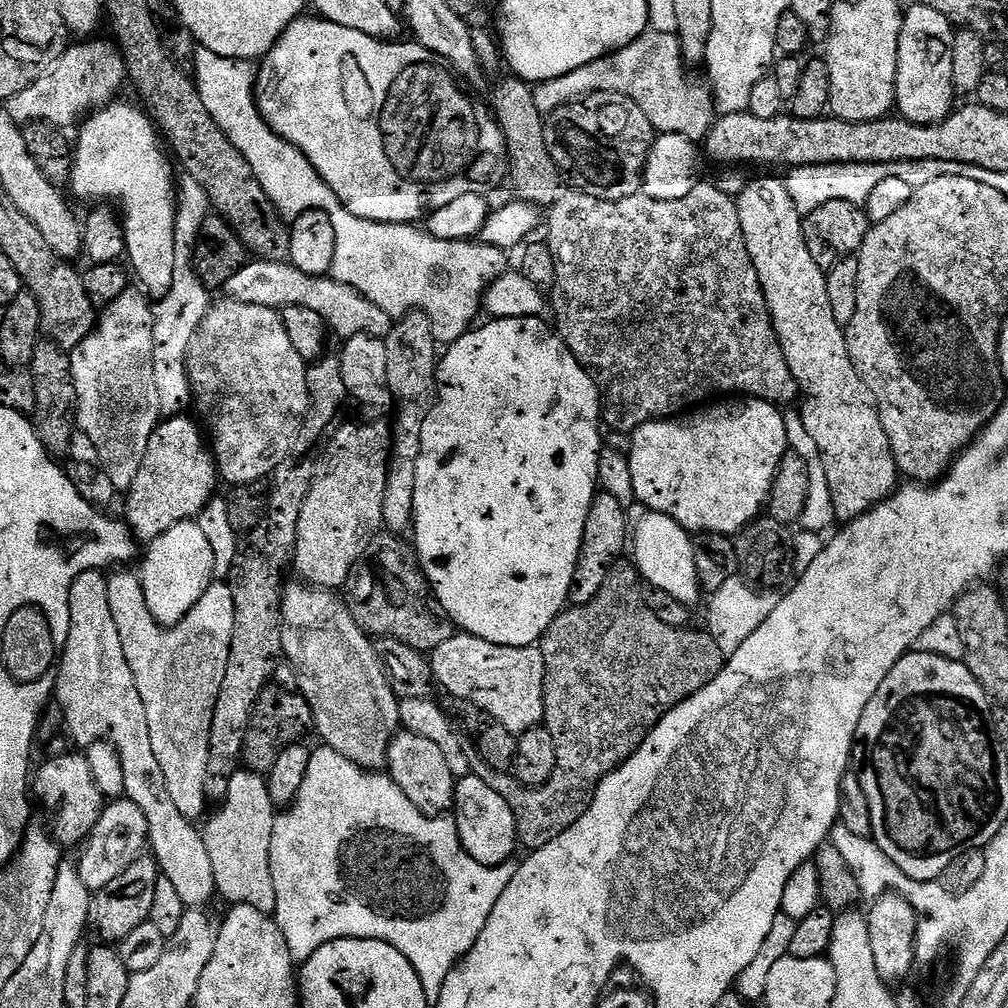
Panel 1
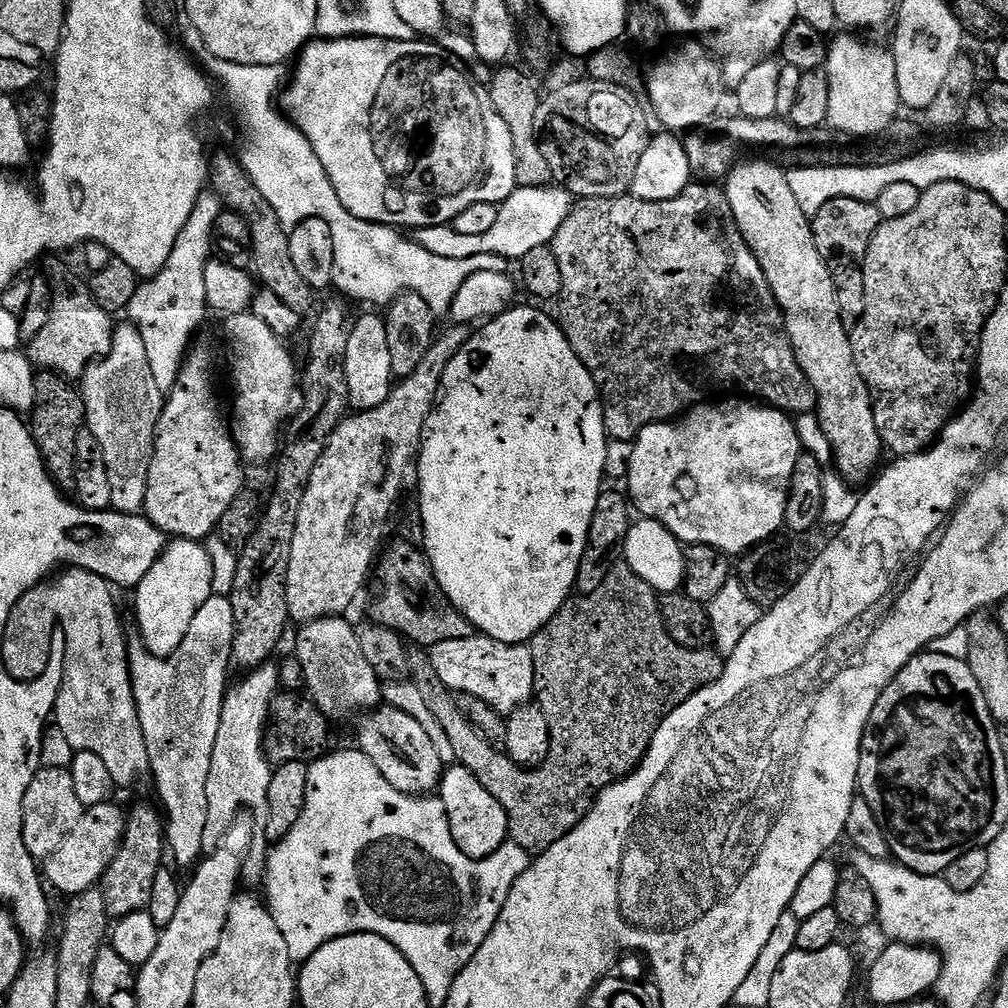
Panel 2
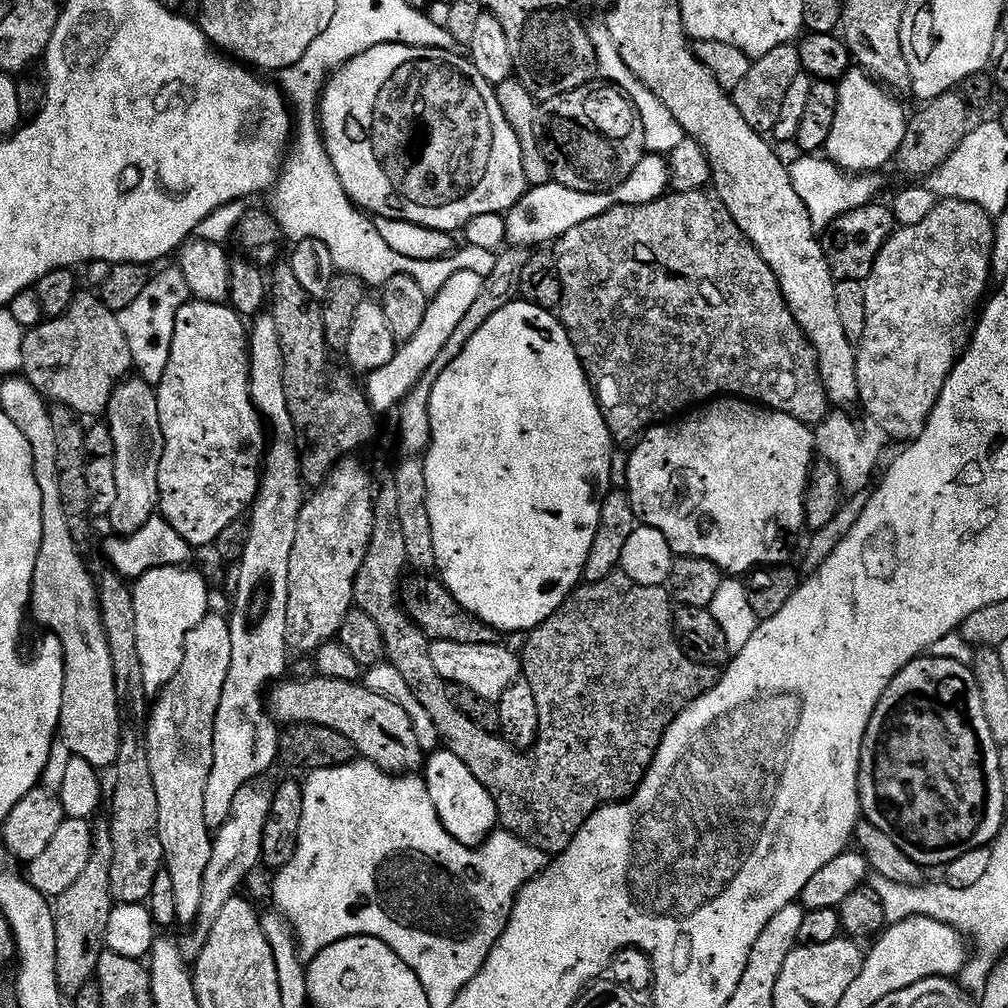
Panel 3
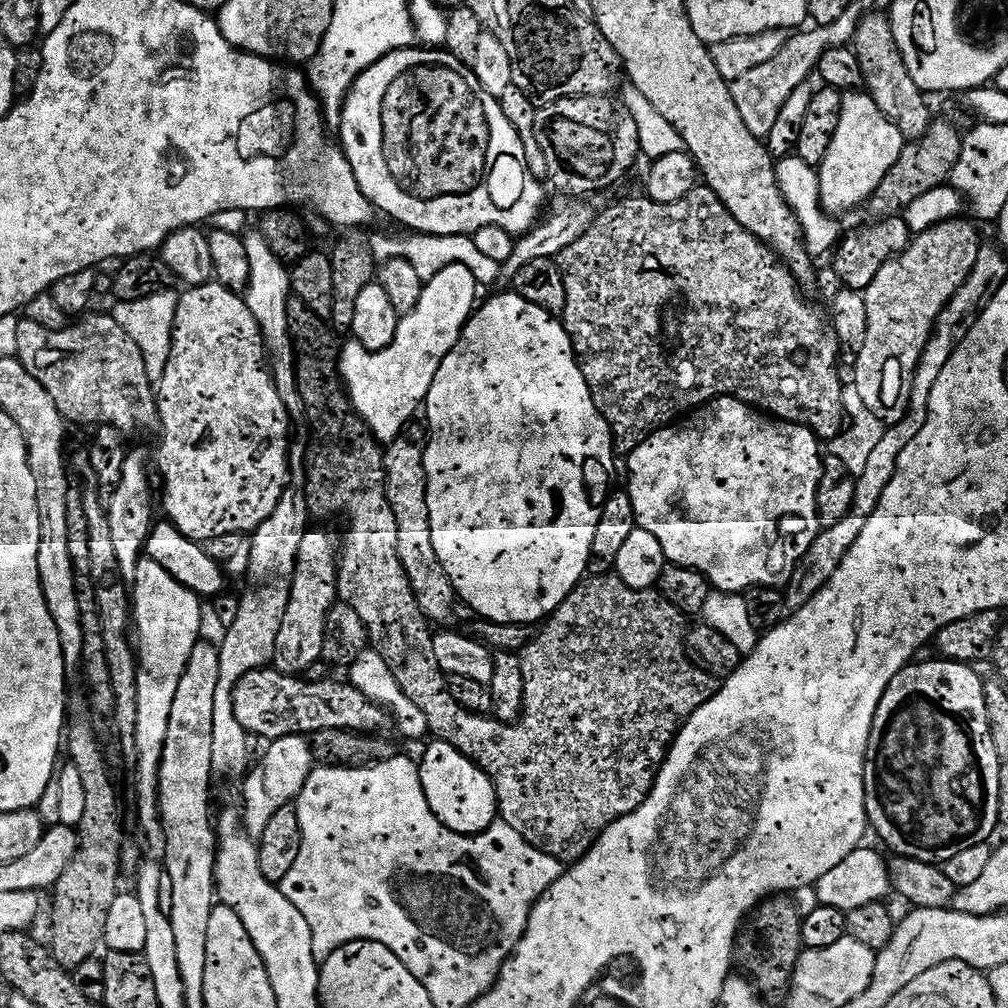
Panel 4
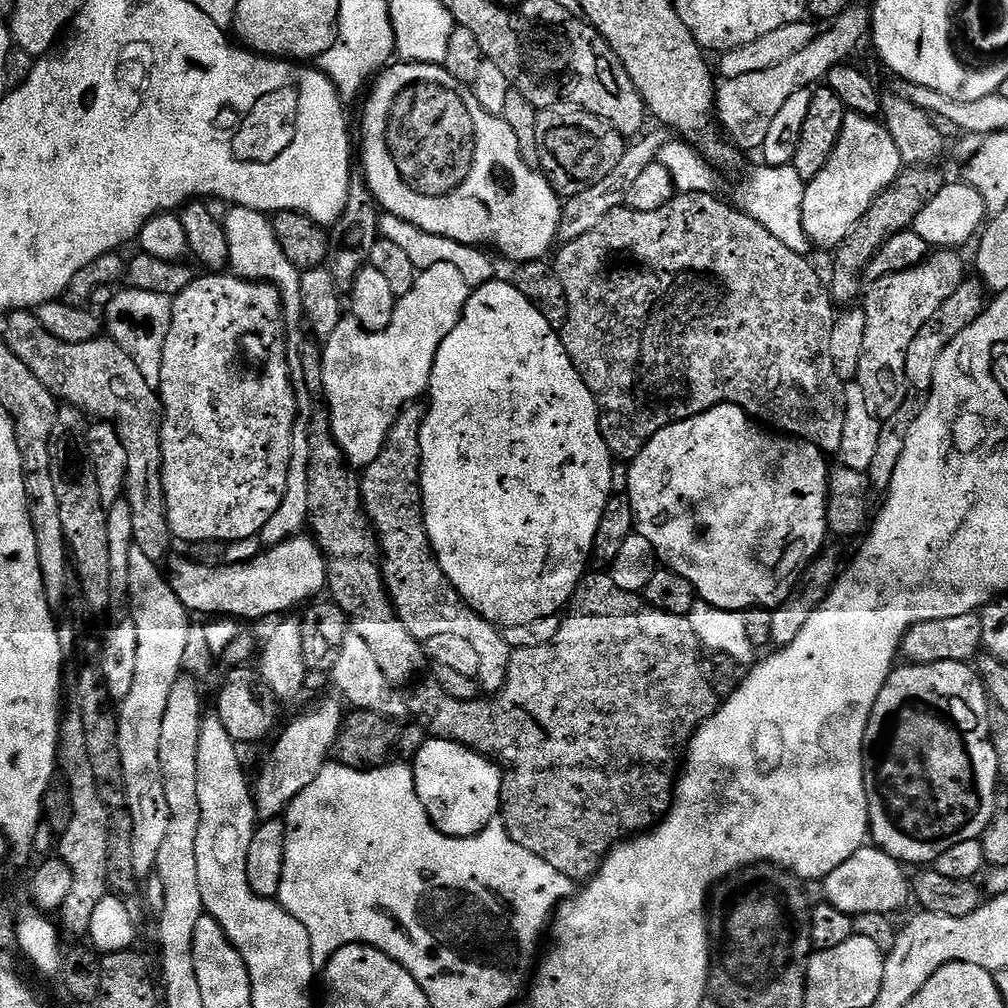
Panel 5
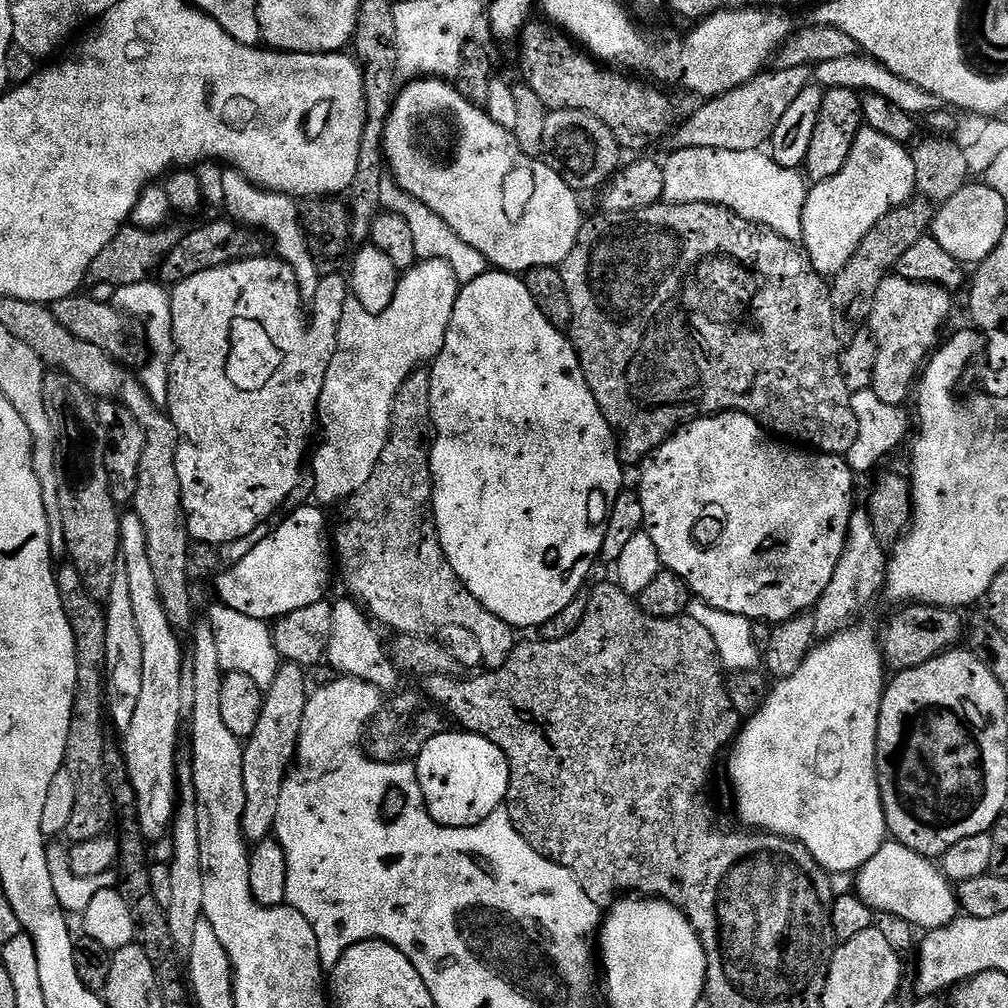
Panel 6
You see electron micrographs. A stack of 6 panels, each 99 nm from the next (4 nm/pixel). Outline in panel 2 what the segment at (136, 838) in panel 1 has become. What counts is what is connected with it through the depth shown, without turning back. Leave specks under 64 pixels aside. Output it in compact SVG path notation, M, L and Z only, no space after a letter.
M116 802L85 808L83 818L78 826L74 826L74 830L70 830L66 842L62 842L62 846L58 846L58 850L54 850L54 854L43 861L43 879L51 887L53 884L58 891L65 892L68 898L97 887L103 881L104 871L112 865L116 849L124 838L125 819L125 809L120 809Z

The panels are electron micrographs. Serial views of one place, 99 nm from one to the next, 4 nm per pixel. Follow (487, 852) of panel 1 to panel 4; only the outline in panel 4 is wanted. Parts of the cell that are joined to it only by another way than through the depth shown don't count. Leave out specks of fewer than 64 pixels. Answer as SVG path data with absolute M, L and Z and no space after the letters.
M433 739L432 745L424 752L424 757L419 757L420 781L422 790L426 794L426 802L430 802L430 810L451 832L457 832L463 836L476 836L479 832L487 830L491 824L497 823L498 809L496 807L496 791L490 782L490 778L470 758L466 758L454 746L446 742Z

